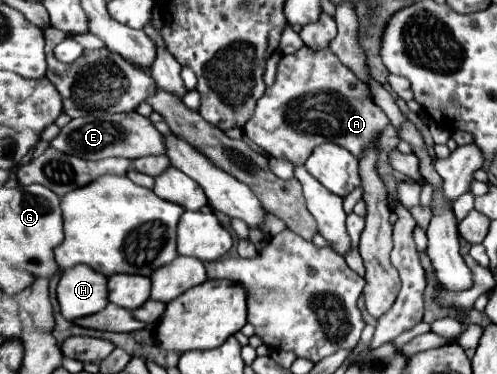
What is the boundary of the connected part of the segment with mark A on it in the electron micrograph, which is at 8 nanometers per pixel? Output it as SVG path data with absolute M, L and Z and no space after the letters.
M307 46L297 54L283 56L275 84L257 102L255 116L247 122L245 134L273 158L285 158L295 166L305 164L315 146L333 142L361 156L363 148L377 140L387 126L385 112L371 102L365 82L361 82L331 50L313 52Z

